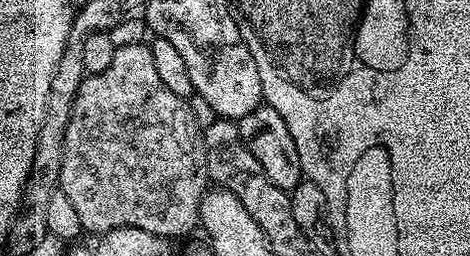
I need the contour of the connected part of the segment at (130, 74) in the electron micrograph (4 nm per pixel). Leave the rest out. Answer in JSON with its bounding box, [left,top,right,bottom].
[58,43,209,239]

